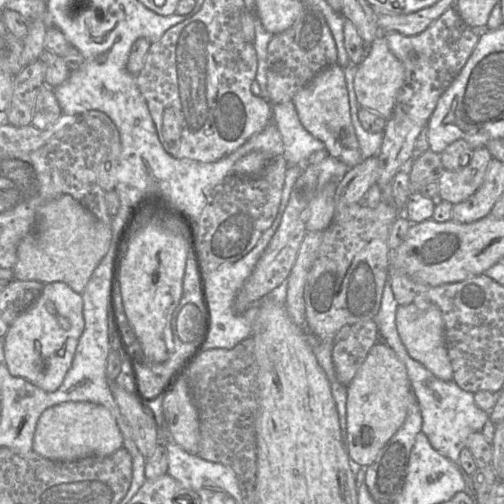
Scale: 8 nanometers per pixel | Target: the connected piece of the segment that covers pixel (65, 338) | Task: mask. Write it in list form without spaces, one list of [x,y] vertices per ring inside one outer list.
[[[63,282],[44,284],[40,297],[12,322],[7,333],[2,338],[4,364],[12,376],[22,377],[46,392],[54,392],[61,386],[66,373],[71,367],[84,326],[81,293],[74,292]]]

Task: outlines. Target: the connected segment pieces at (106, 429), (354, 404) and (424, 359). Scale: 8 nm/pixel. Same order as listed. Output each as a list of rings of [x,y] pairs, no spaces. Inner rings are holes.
[[[66,402],[47,408],[36,425],[33,451],[61,462],[87,457],[105,457],[124,446],[124,438],[116,418],[106,407],[91,402]]]
[[[376,343],[357,374],[347,385],[345,444],[350,459],[362,467],[374,462],[379,451],[404,424],[411,404],[411,385],[405,364],[388,345]]]
[[[416,303],[399,306],[396,312],[396,328],[411,358],[423,364],[439,379],[453,381],[453,368],[445,341],[444,321],[436,305]]]

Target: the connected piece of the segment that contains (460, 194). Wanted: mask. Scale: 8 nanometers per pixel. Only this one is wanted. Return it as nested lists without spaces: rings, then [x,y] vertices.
[[[481,147],[465,156],[458,169],[445,170],[437,179],[442,200],[457,204],[470,198],[482,185],[492,159],[488,147]]]

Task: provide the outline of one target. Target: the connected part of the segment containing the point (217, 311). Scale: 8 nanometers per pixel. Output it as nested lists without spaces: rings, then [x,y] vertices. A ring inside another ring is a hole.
[[[282,215],[276,216],[272,226],[262,234],[254,248],[240,260],[230,264],[222,264],[215,269],[203,270],[202,287],[211,321],[210,331],[203,346],[204,350],[214,348],[231,349],[245,338],[251,336],[259,304],[251,307],[242,314],[237,314],[234,311],[234,301],[238,291],[248,279],[263,252],[268,247],[280,225],[281,217]]]

